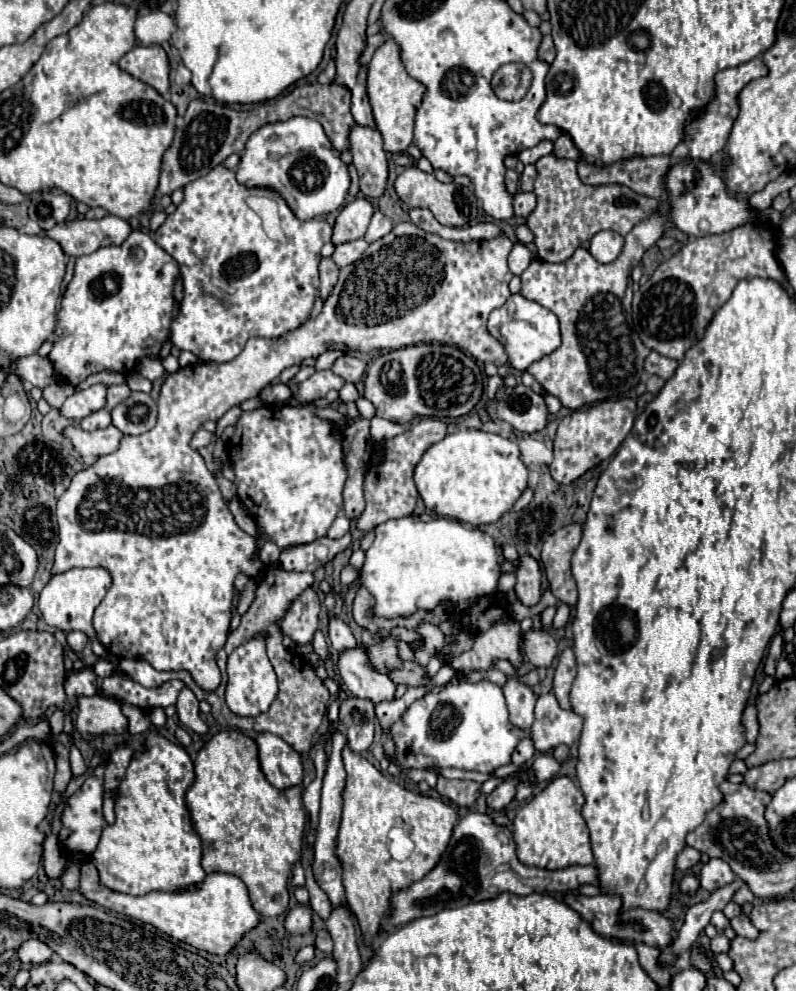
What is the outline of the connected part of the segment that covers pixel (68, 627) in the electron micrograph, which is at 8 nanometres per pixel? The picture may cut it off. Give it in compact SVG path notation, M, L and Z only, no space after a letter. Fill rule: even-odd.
M100 566L98 568L72 568L68 572L54 574L50 578L50 582L40 592L38 608L42 612L42 618L50 626L56 626L56 628L60 628L64 632L72 632L72 630L86 632L92 642L92 650L95 655L103 657L107 650L96 638L92 621L96 606L102 602L102 598L106 596L110 586L112 586L112 576L110 576L110 572L106 568L100 568Z

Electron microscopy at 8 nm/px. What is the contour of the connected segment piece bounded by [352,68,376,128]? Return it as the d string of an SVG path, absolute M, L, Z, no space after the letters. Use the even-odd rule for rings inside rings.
M366 68L360 70L358 82L356 82L354 90L352 90L352 116L354 116L356 124L376 128L372 106L370 106L368 94L366 94Z

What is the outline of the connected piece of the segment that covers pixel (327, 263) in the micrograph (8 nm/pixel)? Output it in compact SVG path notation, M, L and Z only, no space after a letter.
M322 258L322 262L320 262L320 292L322 292L322 298L326 298L330 294L330 290L334 288L334 284L338 280L338 272L340 272L340 268L336 266L336 262L332 258Z

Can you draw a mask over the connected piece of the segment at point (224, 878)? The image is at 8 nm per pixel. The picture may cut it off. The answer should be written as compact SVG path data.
M84 862L82 876L80 876L80 892L88 900L108 910L152 924L160 932L184 944L190 944L196 950L204 950L216 956L230 954L238 946L238 942L242 942L242 938L262 922L262 916L252 906L246 884L240 878L234 878L230 874L208 874L206 882L202 882L202 886L198 886L198 890L192 890L192 892L190 890L178 892L178 894L150 892L146 896L130 896L130 894L112 892L104 888L98 880L98 872L94 864Z

